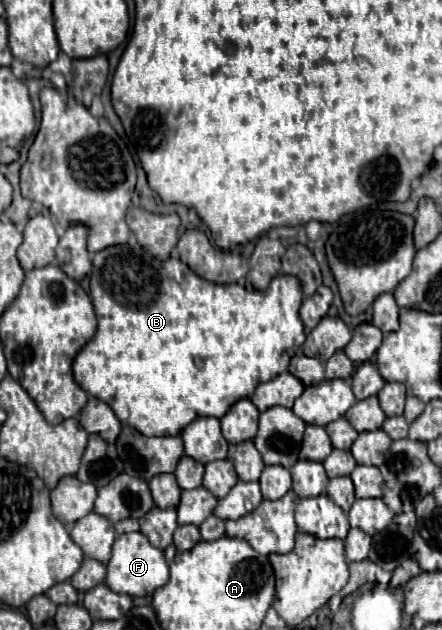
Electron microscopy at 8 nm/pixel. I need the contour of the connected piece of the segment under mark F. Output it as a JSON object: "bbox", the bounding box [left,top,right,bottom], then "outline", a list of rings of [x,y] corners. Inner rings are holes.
{"bbox":[106,532,168,596],"outline":[[[130,532],[120,534],[112,546],[112,558],[108,562],[108,574],[106,574],[106,586],[110,590],[116,590],[120,594],[128,596],[150,596],[154,590],[164,586],[168,582],[168,564],[164,560],[164,552],[148,542],[148,538],[142,532]]]}

